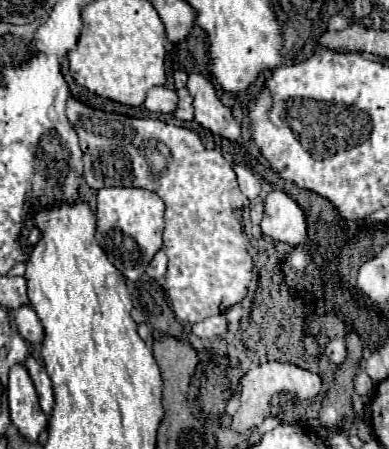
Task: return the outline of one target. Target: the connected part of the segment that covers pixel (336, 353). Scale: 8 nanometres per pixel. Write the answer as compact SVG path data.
M330 339L328 345L324 347L324 353L326 353L336 365L340 365L340 363L344 361L344 357L346 357L346 345L344 345L342 339Z

